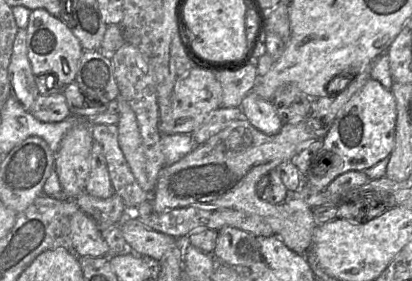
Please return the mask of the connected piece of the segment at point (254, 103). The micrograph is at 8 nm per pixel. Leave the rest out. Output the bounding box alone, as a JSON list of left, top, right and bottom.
[240,92,283,135]

